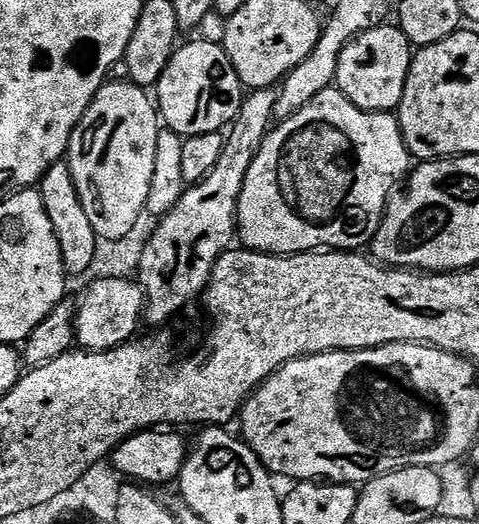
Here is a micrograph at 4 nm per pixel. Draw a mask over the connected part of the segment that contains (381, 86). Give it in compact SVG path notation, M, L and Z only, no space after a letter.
M380 24L372 30L366 30L361 36L357 36L341 52L341 60L337 64L334 85L348 98L357 108L371 110L375 114L385 114L398 111L401 104L401 96L405 92L405 80L409 76L413 47L405 32L398 25Z

